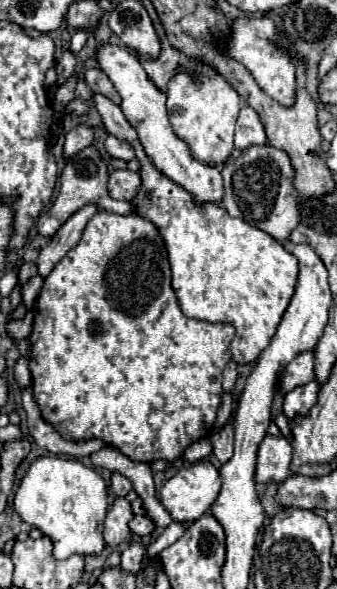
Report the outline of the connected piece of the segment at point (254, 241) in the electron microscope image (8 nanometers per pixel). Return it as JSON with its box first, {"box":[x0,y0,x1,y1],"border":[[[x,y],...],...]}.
{"box":[92,93,298,365],"border":[[[94,93],[92,101],[106,131],[118,139],[126,139],[134,147],[136,159],[142,163],[142,189],[132,203],[136,205],[136,213],[150,219],[166,241],[172,267],[172,289],[182,313],[190,319],[208,323],[230,323],[236,329],[230,345],[232,359],[238,365],[258,361],[282,321],[290,295],[294,295],[298,259],[264,231],[226,215],[220,205],[204,205],[198,209],[188,191],[166,179],[166,175],[150,163],[134,127],[130,127],[120,107],[100,93]]]}

